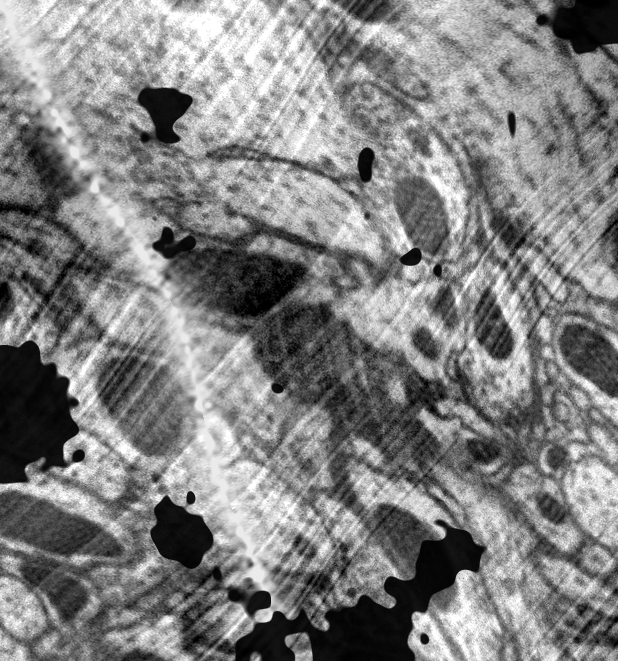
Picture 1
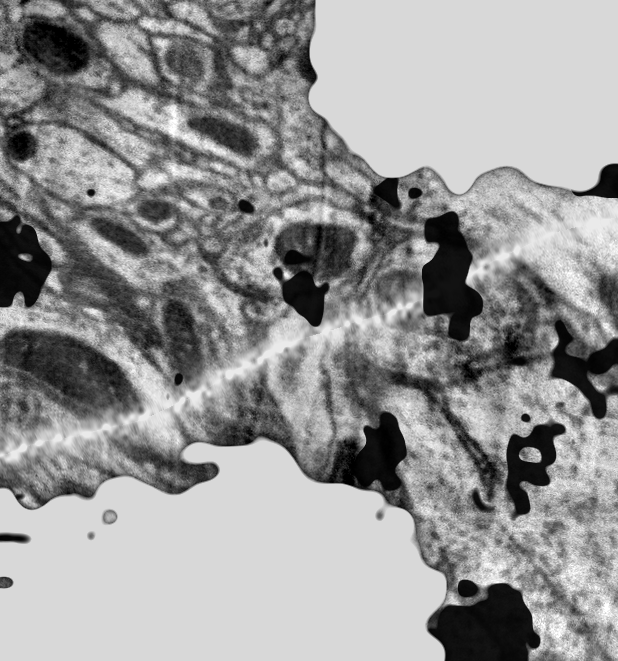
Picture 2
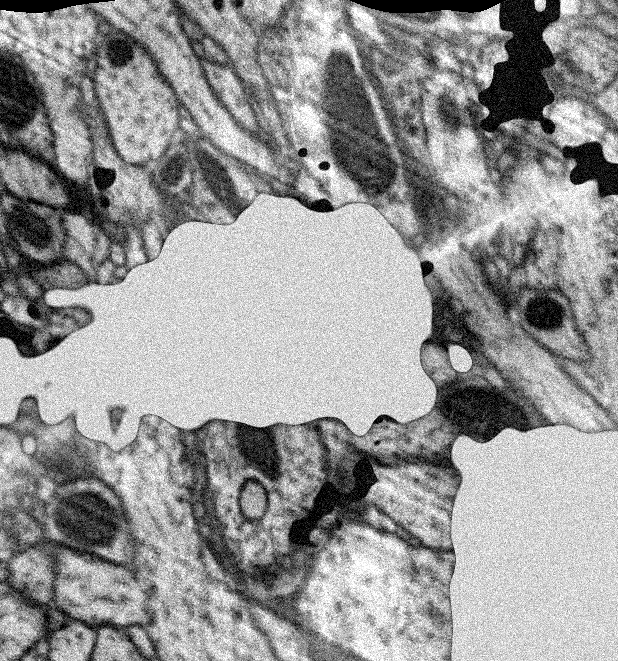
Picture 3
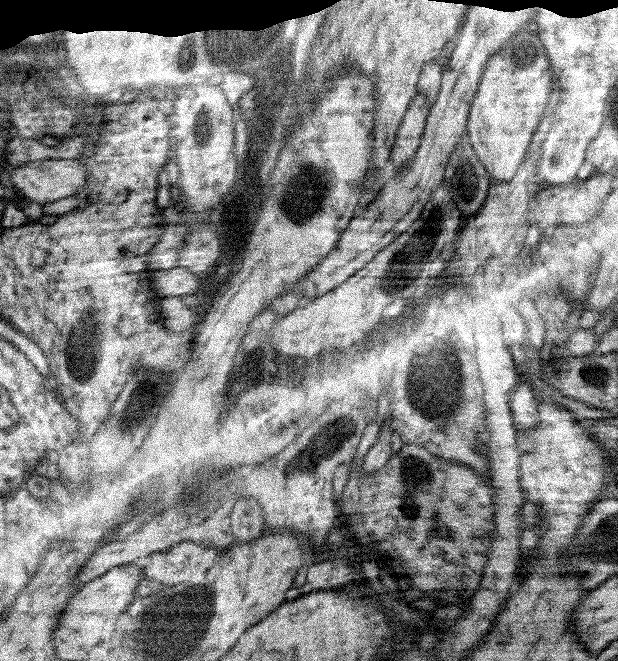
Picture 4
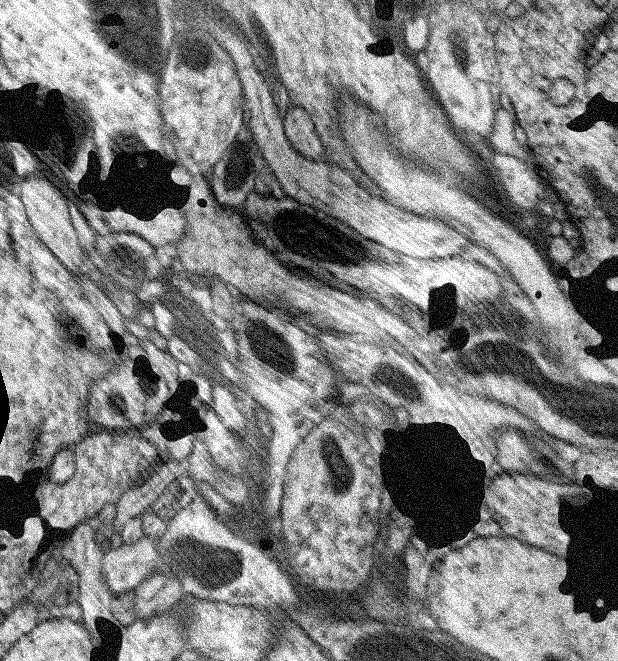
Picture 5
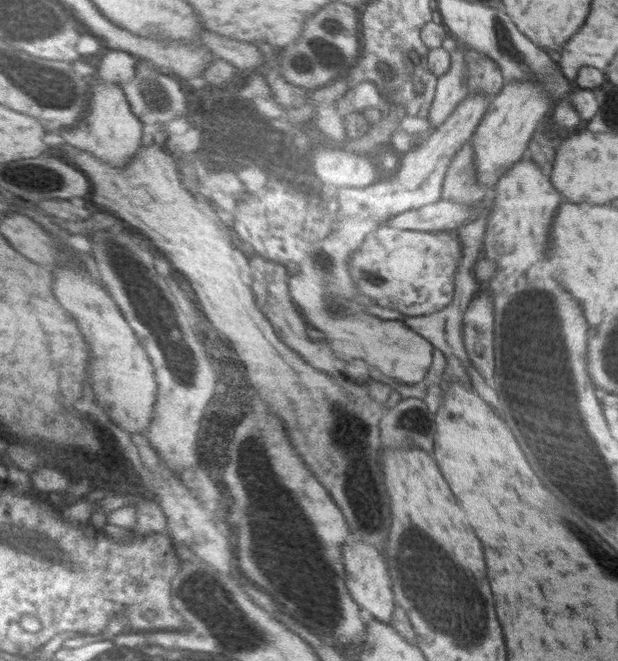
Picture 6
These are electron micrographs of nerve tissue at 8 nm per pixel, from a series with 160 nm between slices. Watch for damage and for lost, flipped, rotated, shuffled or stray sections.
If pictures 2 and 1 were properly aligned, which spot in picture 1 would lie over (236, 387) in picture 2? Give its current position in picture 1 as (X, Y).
(379, 388)

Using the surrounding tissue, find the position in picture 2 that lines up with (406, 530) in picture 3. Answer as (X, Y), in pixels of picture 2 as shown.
(473, 466)

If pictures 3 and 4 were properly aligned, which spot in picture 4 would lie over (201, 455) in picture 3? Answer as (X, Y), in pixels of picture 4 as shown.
(498, 486)

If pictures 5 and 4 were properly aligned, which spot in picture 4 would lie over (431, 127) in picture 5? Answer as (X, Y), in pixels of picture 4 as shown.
(258, 166)

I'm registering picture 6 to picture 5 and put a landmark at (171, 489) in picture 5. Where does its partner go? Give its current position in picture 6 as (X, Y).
(404, 96)

